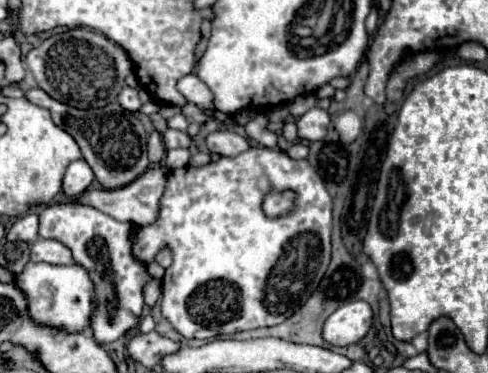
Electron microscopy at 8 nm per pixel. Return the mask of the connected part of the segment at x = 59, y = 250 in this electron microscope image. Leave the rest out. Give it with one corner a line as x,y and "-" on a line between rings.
39,239
31,245
31,261
43,261
49,265
71,265
71,251
55,239

